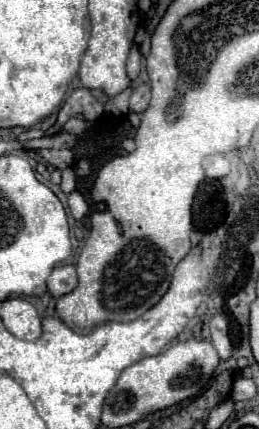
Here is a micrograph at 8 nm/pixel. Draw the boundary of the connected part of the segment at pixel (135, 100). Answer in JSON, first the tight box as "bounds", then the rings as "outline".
{"bounds":[130,84,150,114],"outline":[[[146,84],[138,86],[130,96],[130,112],[142,114],[150,104],[150,88]]]}

